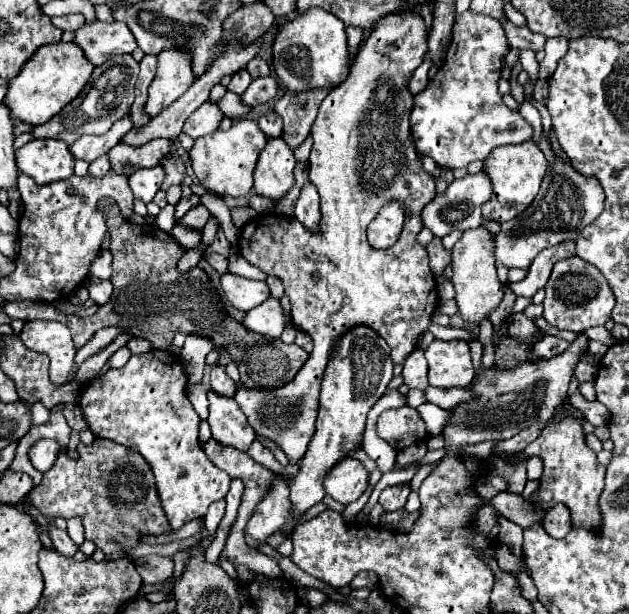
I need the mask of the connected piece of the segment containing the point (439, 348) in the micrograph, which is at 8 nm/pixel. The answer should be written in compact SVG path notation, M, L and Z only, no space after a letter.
M432 341L426 351L432 387L466 387L474 379L470 347L466 341Z

